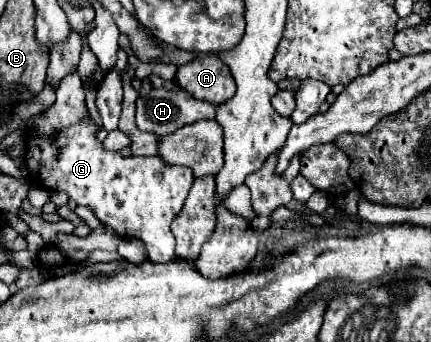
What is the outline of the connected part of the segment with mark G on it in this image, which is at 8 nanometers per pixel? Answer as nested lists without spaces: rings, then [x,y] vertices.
[[[86,115],[80,123],[74,123],[70,127],[60,127],[52,137],[40,135],[38,131],[30,131],[26,135],[26,169],[28,177],[36,183],[40,183],[48,191],[62,191],[66,193],[76,205],[92,209],[92,213],[98,217],[98,221],[110,229],[114,229],[120,237],[134,237],[140,239],[146,247],[148,259],[152,263],[168,263],[176,257],[174,253],[174,235],[170,231],[172,219],[180,213],[182,203],[190,191],[190,185],[194,181],[194,175],[184,165],[168,165],[162,157],[122,157],[120,153],[106,151],[102,141],[98,141],[96,133],[102,127],[92,119],[92,115]]]

